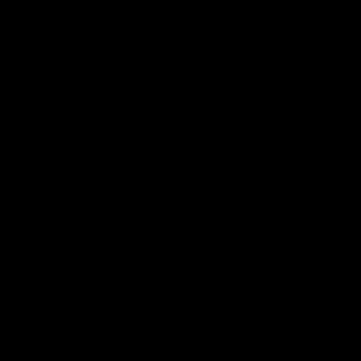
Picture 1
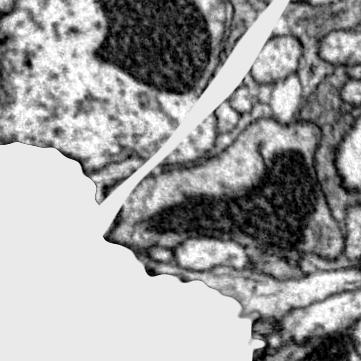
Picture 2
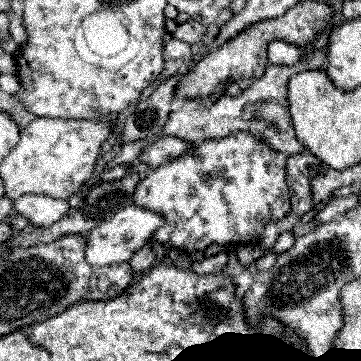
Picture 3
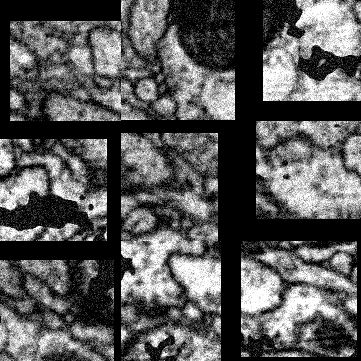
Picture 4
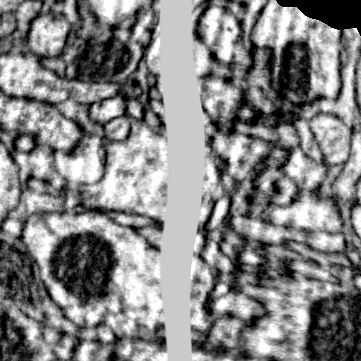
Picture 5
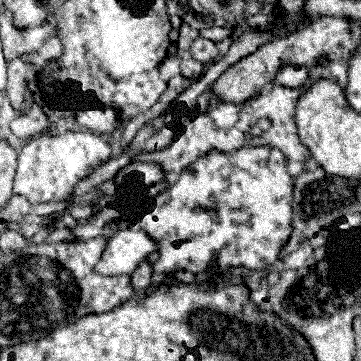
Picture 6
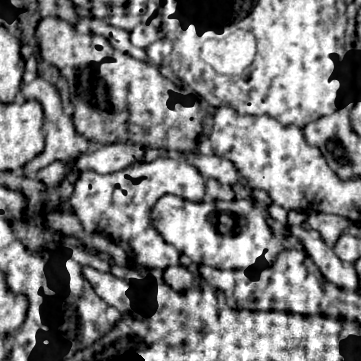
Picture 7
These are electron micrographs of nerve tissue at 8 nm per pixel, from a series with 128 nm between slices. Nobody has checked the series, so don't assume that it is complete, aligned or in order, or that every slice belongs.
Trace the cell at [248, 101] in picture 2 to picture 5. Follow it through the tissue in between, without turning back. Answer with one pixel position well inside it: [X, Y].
[102, 112]

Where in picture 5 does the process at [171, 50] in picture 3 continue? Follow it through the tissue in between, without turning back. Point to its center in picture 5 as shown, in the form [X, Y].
[117, 130]

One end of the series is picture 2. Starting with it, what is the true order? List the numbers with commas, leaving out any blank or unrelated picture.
2, 7, 4, 3, 6, 5

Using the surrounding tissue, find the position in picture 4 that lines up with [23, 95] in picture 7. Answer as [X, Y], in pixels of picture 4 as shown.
[25, 176]

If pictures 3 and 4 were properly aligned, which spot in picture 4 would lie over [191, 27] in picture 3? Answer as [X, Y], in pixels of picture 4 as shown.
[149, 86]

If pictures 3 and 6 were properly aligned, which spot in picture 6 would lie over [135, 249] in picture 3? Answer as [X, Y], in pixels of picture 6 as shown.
[137, 264]

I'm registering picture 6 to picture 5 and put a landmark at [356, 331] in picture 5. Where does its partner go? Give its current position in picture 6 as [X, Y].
[40, 286]

